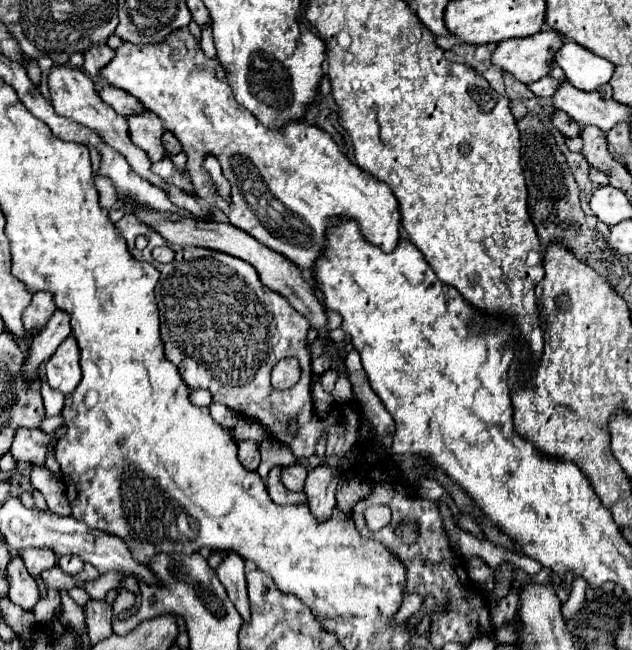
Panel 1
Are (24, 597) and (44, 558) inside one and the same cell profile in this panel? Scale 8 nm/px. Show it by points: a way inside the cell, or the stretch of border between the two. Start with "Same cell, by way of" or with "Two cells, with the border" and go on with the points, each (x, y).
Two cells, with the border (19, 555), (23, 558), (25, 567), (28, 569), (28, 572), (35, 578)

